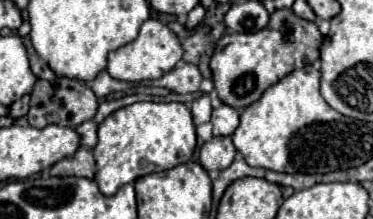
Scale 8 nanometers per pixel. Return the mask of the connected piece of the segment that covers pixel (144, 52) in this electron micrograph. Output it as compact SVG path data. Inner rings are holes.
M148 18L142 24L140 36L134 42L110 52L106 70L116 80L126 80L126 82L156 80L160 76L164 76L166 72L170 72L180 62L180 58L182 58L182 46L180 46L178 36L166 24L162 24L160 20Z

